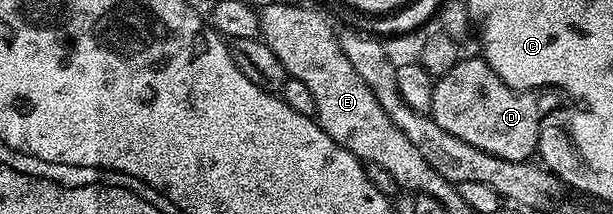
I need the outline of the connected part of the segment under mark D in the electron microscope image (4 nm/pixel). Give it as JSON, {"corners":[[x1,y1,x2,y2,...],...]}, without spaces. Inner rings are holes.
{"corners":[[462,58,433,85,431,115,447,134,508,160,529,160,538,151,543,119,532,91,508,88,483,58]]}

